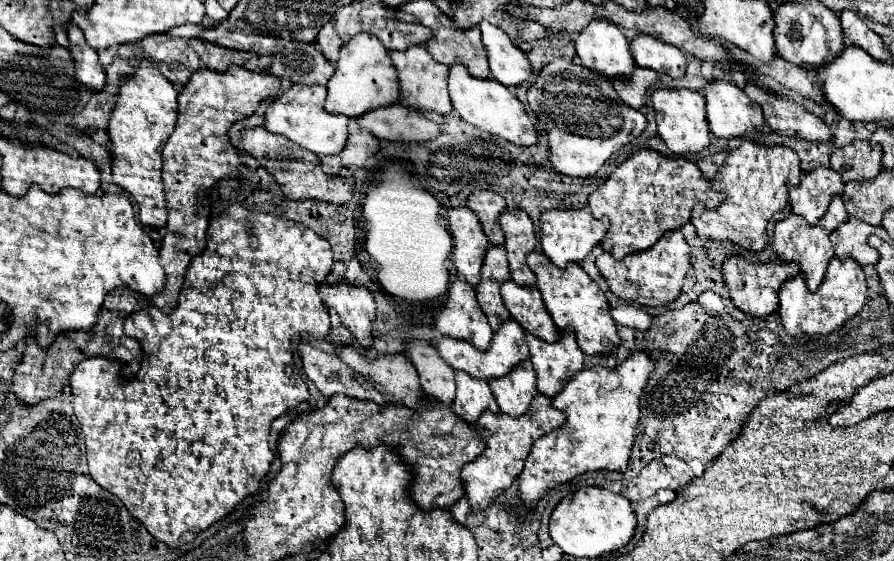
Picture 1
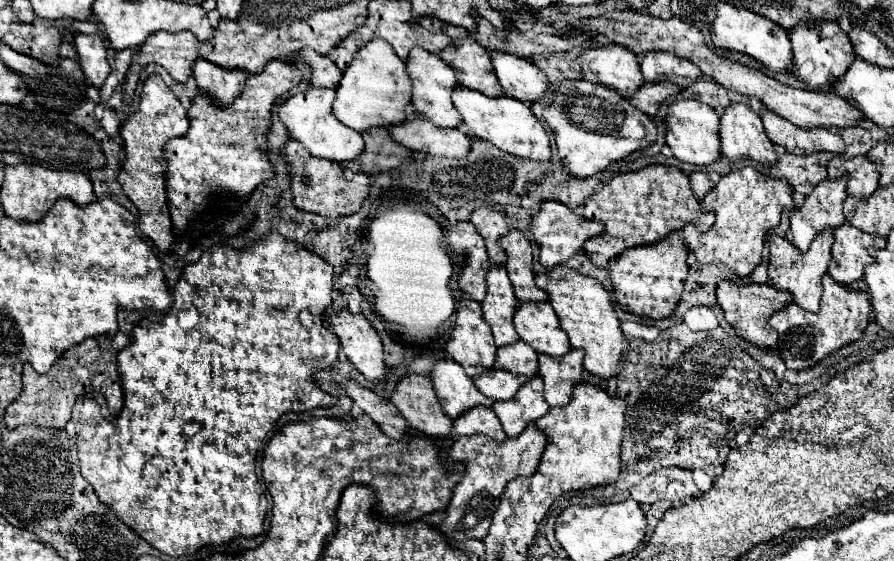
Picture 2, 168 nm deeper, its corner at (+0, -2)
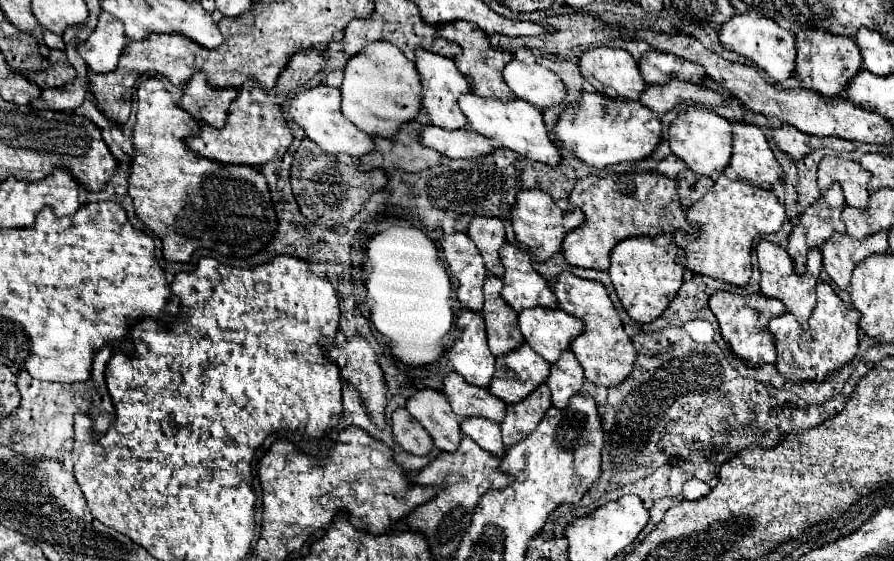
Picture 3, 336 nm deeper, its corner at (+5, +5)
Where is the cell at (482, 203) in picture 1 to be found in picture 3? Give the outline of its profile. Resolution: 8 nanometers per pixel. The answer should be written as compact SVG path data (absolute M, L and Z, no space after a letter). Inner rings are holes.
M475 215L469 223L467 235L475 241L479 253L483 255L487 271L503 275L503 265L501 265L501 259L499 259L499 247L505 241L503 221L499 217Z

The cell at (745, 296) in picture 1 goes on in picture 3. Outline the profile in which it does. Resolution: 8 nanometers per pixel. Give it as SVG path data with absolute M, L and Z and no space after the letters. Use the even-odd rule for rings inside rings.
M719 289L717 293L711 295L709 307L711 307L711 311L715 313L715 317L719 321L723 339L729 343L731 351L737 357L741 357L743 361L747 361L747 365L753 365L753 367L755 365L763 365L763 363L775 363L777 351L775 351L775 343L773 343L771 331L767 329L767 321L771 317L777 317L777 315L785 313L785 305L779 299L765 297L763 293L737 295L737 293Z

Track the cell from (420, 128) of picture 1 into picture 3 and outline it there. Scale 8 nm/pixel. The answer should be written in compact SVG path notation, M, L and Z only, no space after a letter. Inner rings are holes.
M423 125L419 133L419 141L441 155L447 155L449 159L471 159L479 155L487 155L495 149L487 137L481 137L479 133L471 129L439 129L435 125Z

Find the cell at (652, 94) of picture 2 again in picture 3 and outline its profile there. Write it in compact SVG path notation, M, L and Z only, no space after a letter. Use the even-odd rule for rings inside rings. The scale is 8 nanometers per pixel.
M669 81L665 85L649 85L641 93L639 101L655 113L665 113L679 103L705 103L705 107L717 105L721 103L721 95L711 89L705 89L703 85Z

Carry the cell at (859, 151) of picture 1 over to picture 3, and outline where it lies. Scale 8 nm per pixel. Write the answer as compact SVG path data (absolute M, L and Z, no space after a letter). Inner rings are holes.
M835 155L823 157L819 163L819 189L821 189L821 193L825 193L833 181L839 181L839 185L845 193L847 205L857 207L857 209L867 207L869 173L857 161L835 157Z

